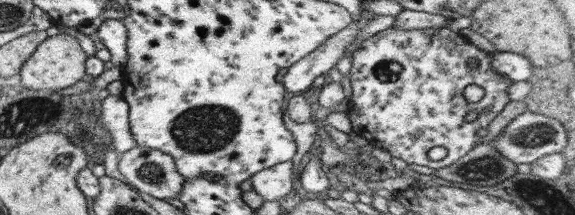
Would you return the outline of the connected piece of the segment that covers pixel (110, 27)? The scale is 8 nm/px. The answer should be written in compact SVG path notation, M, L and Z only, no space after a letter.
M103 18L95 34L111 52L112 64L123 67L127 63L127 28L123 21Z

